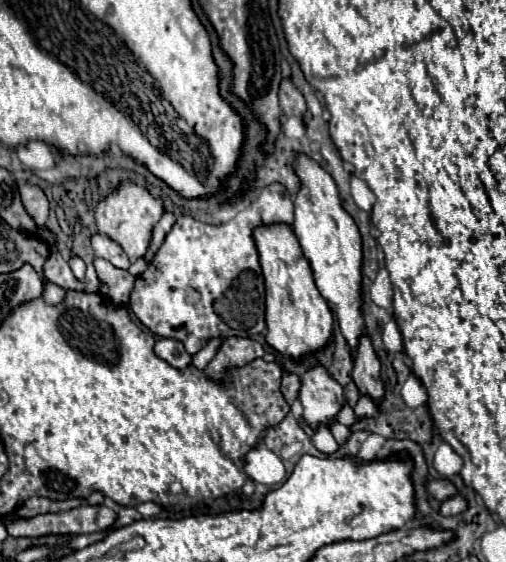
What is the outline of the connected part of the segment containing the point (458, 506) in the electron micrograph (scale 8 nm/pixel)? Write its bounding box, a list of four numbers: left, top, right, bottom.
[439,495,467,517]

